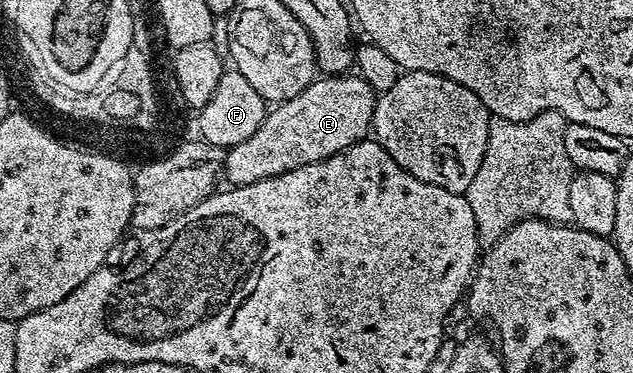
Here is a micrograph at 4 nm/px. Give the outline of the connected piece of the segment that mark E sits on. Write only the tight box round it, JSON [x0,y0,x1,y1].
[223,75,376,187]

